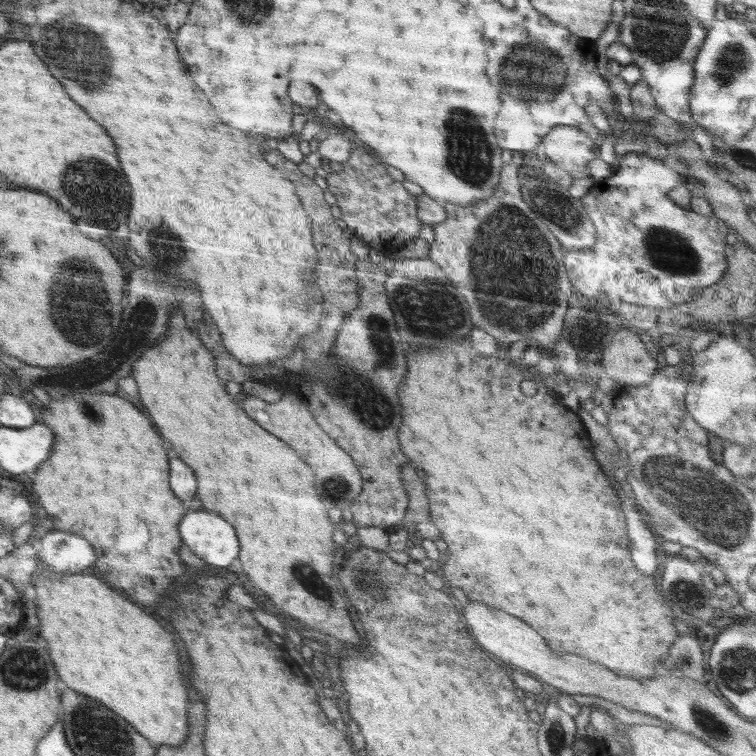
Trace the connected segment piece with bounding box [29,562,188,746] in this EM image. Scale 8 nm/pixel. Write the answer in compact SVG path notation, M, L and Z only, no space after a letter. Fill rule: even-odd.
M42 562L37 565L39 573L30 588L29 597L36 605L41 637L48 642L50 658L66 686L100 700L104 706L128 720L138 734L149 738L154 745L182 745L188 732L188 692L182 682L182 670L178 664L180 656L172 636L154 618L126 600L124 594L112 590L90 573L65 575L43 569Z

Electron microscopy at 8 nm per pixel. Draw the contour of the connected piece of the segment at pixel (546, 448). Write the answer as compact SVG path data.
M464 340L458 350L440 348L440 350L408 350L406 352L408 362L408 374L404 376L404 382L400 384L400 404L402 404L402 416L404 422L400 426L400 448L407 456L409 464L415 468L422 466L426 472L426 495L429 500L430 520L438 527L441 539L446 542L447 559L444 562L444 574L448 584L454 588L460 588L470 598L478 600L486 606L504 610L512 616L522 618L528 622L552 648L556 654L580 654L590 658L592 662L608 666L612 672L620 676L636 676L636 680L652 678L658 675L654 666L660 663L660 658L670 652L668 646L678 638L678 632L672 622L672 610L664 606L664 598L654 588L654 578L640 574L632 560L630 560L630 540L626 536L627 522L625 514L620 506L619 498L612 492L612 488L606 482L604 471L600 470L598 461L592 454L592 442L588 438L588 432L584 428L580 416L565 405L560 408L552 408L554 402L546 400L546 390L538 380L538 394L542 390L540 400L536 396L524 396L520 392L520 382L526 378L534 378L528 370L522 370L516 366L508 366L498 356L480 356L468 340Z

